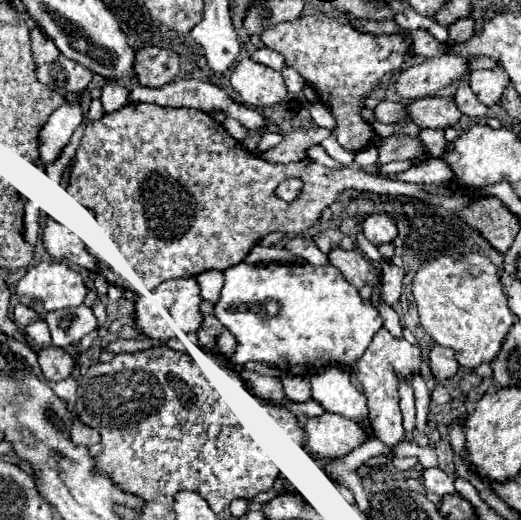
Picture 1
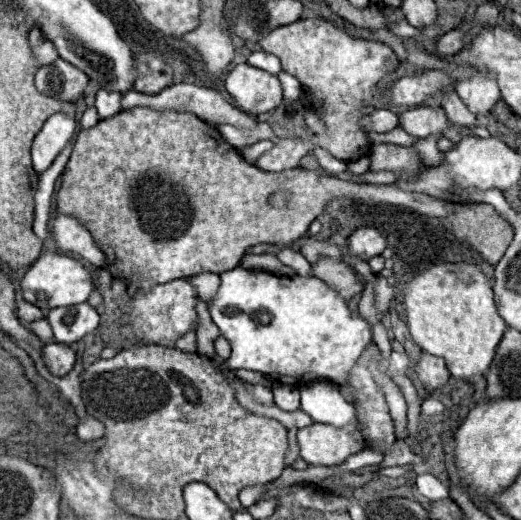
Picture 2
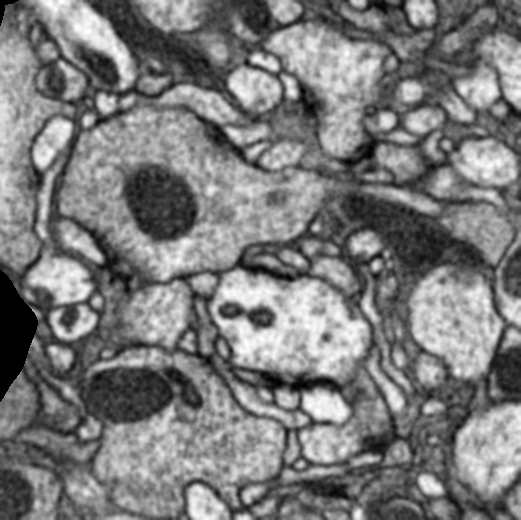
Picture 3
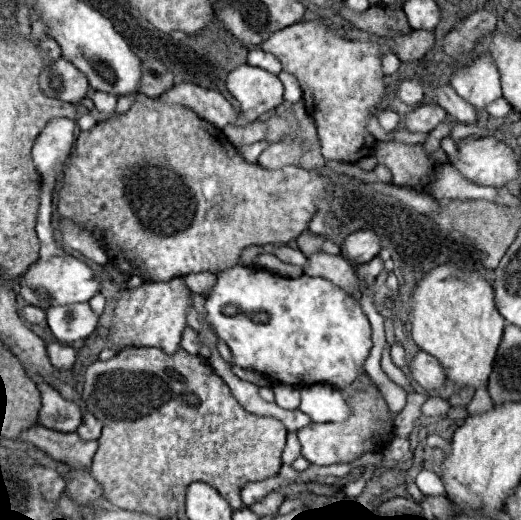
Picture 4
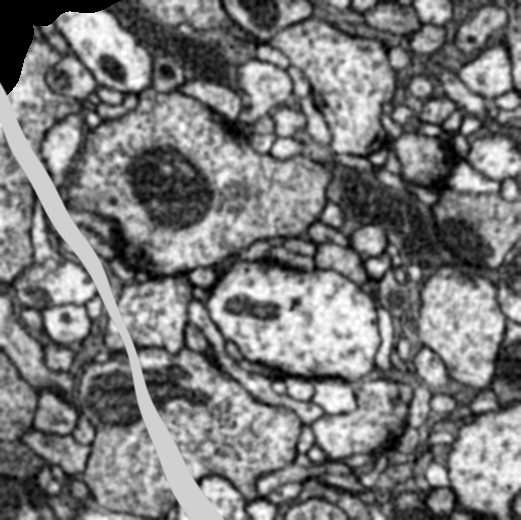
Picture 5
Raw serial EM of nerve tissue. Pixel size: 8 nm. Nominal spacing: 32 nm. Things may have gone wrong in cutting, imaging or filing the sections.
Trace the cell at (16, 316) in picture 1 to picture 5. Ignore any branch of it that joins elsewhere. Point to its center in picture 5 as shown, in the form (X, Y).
(31, 318)

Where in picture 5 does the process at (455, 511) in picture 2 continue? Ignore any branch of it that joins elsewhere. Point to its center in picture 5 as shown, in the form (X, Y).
(442, 503)

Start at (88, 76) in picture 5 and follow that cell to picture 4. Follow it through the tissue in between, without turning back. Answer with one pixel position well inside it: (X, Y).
(61, 82)

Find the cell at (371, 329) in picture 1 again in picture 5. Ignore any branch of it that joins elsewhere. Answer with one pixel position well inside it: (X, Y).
(308, 325)

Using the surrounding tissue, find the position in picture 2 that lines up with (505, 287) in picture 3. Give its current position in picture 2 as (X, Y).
(505, 287)

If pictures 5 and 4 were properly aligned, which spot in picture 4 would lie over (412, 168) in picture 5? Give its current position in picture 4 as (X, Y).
(402, 174)

